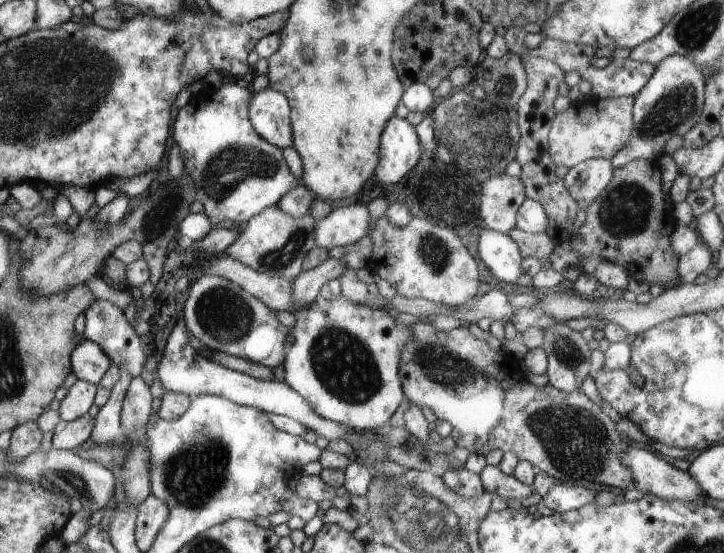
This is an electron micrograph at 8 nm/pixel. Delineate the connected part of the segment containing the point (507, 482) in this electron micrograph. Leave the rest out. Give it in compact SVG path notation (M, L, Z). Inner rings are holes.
M487 465L479 476L486 491L506 499L528 498L535 492L532 485L523 484L513 475L505 474L498 466Z

